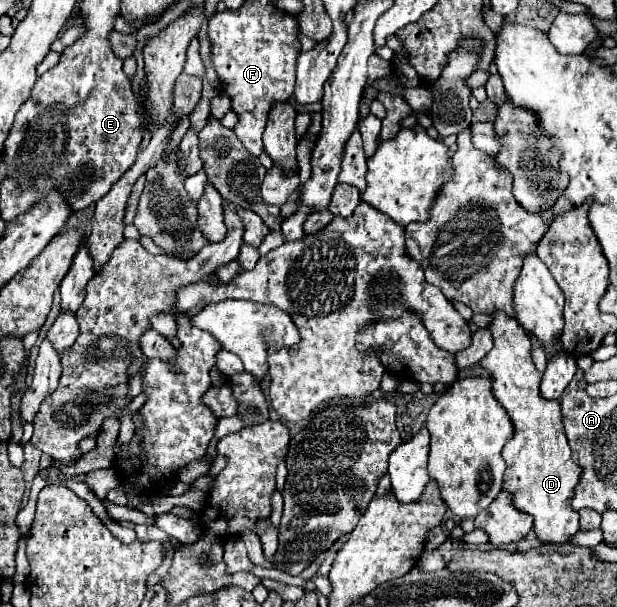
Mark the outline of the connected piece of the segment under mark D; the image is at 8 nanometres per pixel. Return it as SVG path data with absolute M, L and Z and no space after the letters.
M500 311L492 317L494 321L490 331L494 347L482 359L482 367L492 375L492 379L496 377L492 381L492 393L504 405L514 425L514 435L502 451L508 465L502 489L512 495L512 503L518 511L532 515L532 529L542 543L568 543L570 537L580 531L578 511L570 507L574 487L580 481L580 467L574 463L566 441L560 403L540 397L542 373L530 359L530 337L522 325Z

